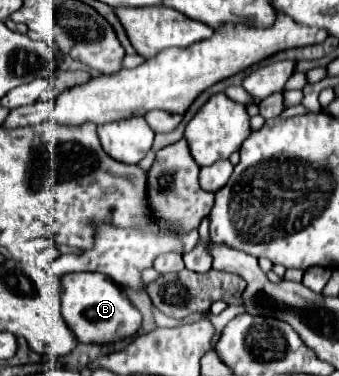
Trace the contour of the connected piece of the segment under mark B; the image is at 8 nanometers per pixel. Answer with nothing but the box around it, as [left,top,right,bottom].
[61,273,141,345]

